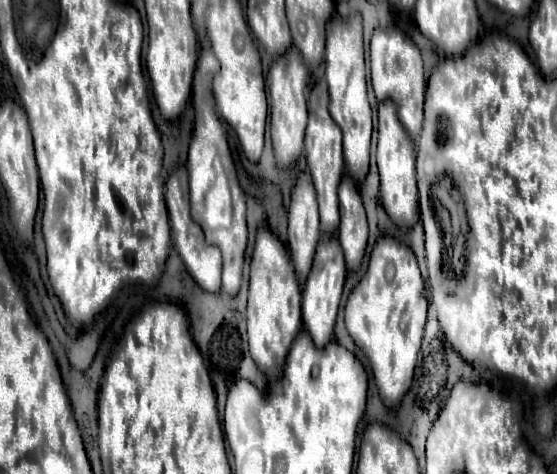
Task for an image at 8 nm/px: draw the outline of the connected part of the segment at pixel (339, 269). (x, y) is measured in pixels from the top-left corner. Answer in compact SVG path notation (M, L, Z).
M325 236L321 240L321 244L317 244L315 260L313 260L311 272L309 272L307 282L305 282L303 302L301 302L303 324L305 324L307 332L311 334L317 348L323 348L333 338L333 328L335 328L335 318L337 318L341 294L343 294L345 276L347 276L347 266L343 260L343 248L335 236Z

